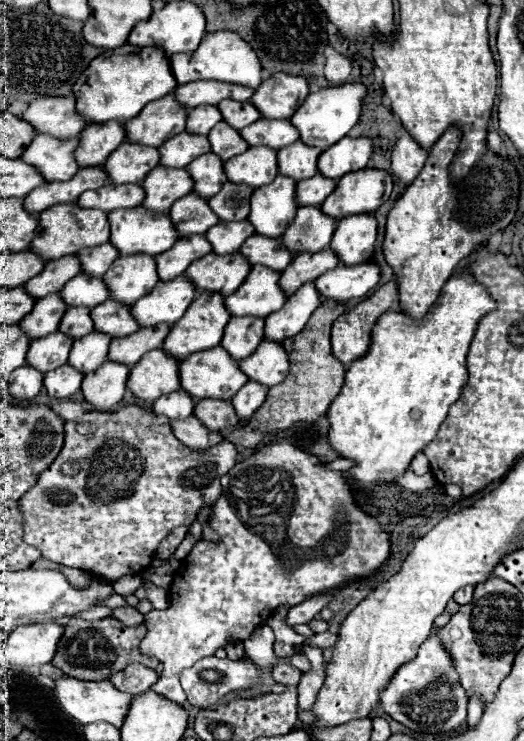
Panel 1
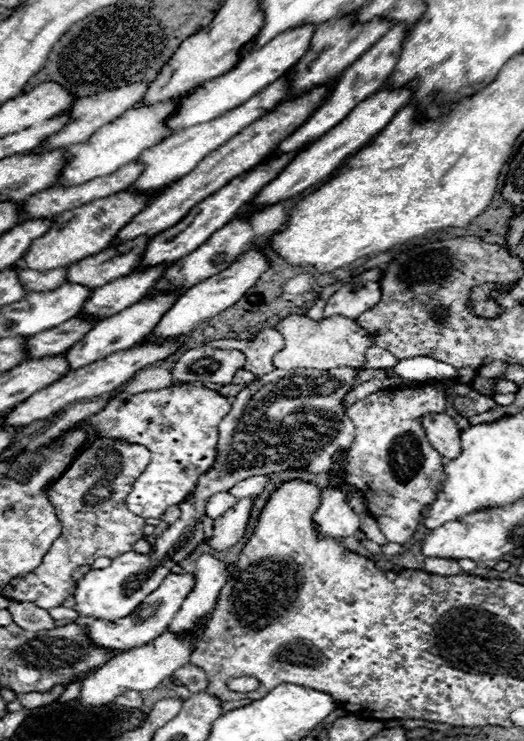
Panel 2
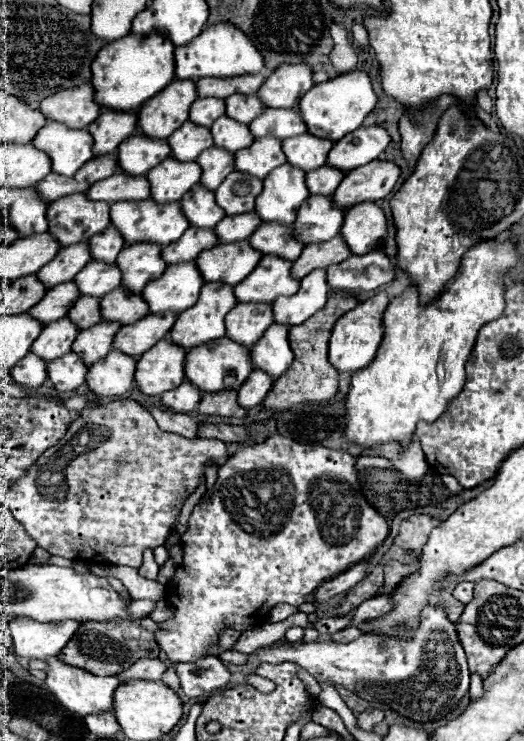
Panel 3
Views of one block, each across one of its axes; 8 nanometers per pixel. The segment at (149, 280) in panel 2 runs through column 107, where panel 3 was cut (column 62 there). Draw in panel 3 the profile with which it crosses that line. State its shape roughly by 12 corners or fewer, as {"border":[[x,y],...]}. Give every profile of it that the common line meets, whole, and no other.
{"border":[[74,282],[54,286],[28,314],[46,326],[78,298]]}

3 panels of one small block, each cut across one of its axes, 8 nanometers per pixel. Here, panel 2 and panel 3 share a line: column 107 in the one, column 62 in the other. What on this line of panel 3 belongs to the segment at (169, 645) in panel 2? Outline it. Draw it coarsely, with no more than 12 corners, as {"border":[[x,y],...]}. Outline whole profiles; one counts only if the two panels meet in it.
{"border":[[48,658],[48,690],[78,716],[114,710],[118,678]]}

